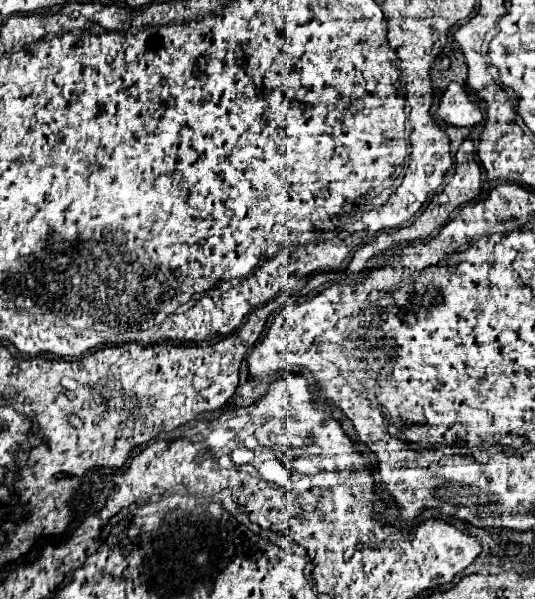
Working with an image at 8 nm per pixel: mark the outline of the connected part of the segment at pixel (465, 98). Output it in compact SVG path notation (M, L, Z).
M450 82L448 90L440 98L438 116L452 126L466 126L466 128L480 124L484 118L478 100L470 96L464 84L458 82Z

